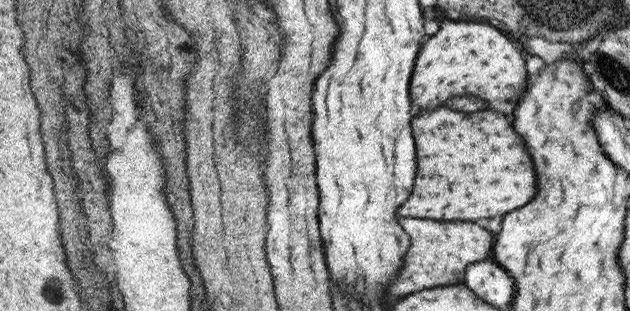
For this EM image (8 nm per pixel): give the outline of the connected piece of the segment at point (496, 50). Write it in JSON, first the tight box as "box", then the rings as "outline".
{"box":[411,21,526,111],"outline":[[[442,21],[440,31],[418,53],[411,96],[422,111],[436,109],[446,99],[468,93],[486,101],[516,101],[526,89],[526,77],[520,49],[498,29],[482,23]]]}

